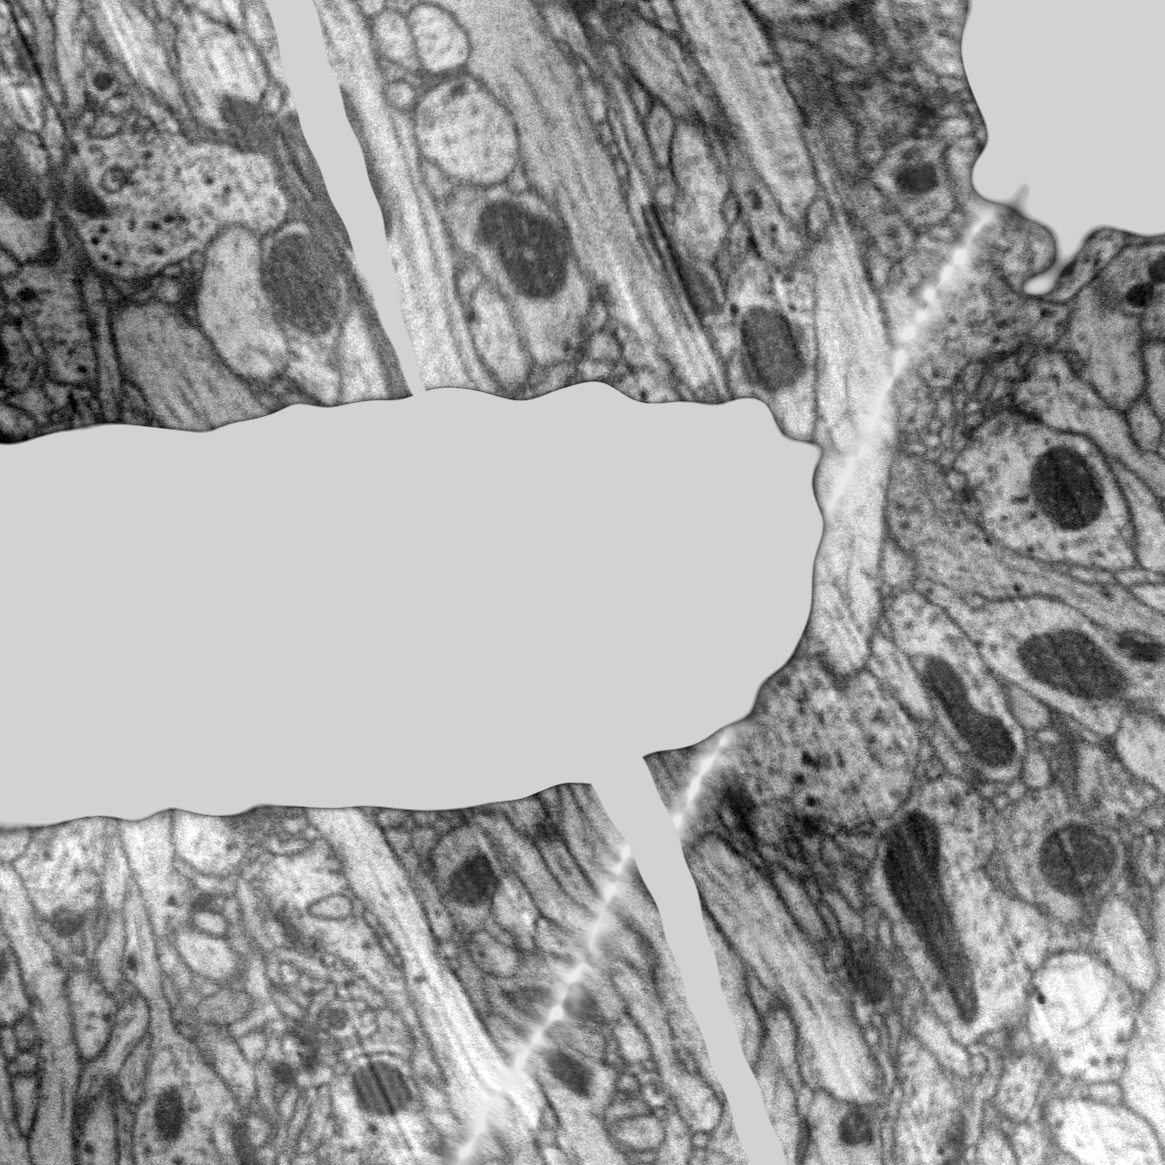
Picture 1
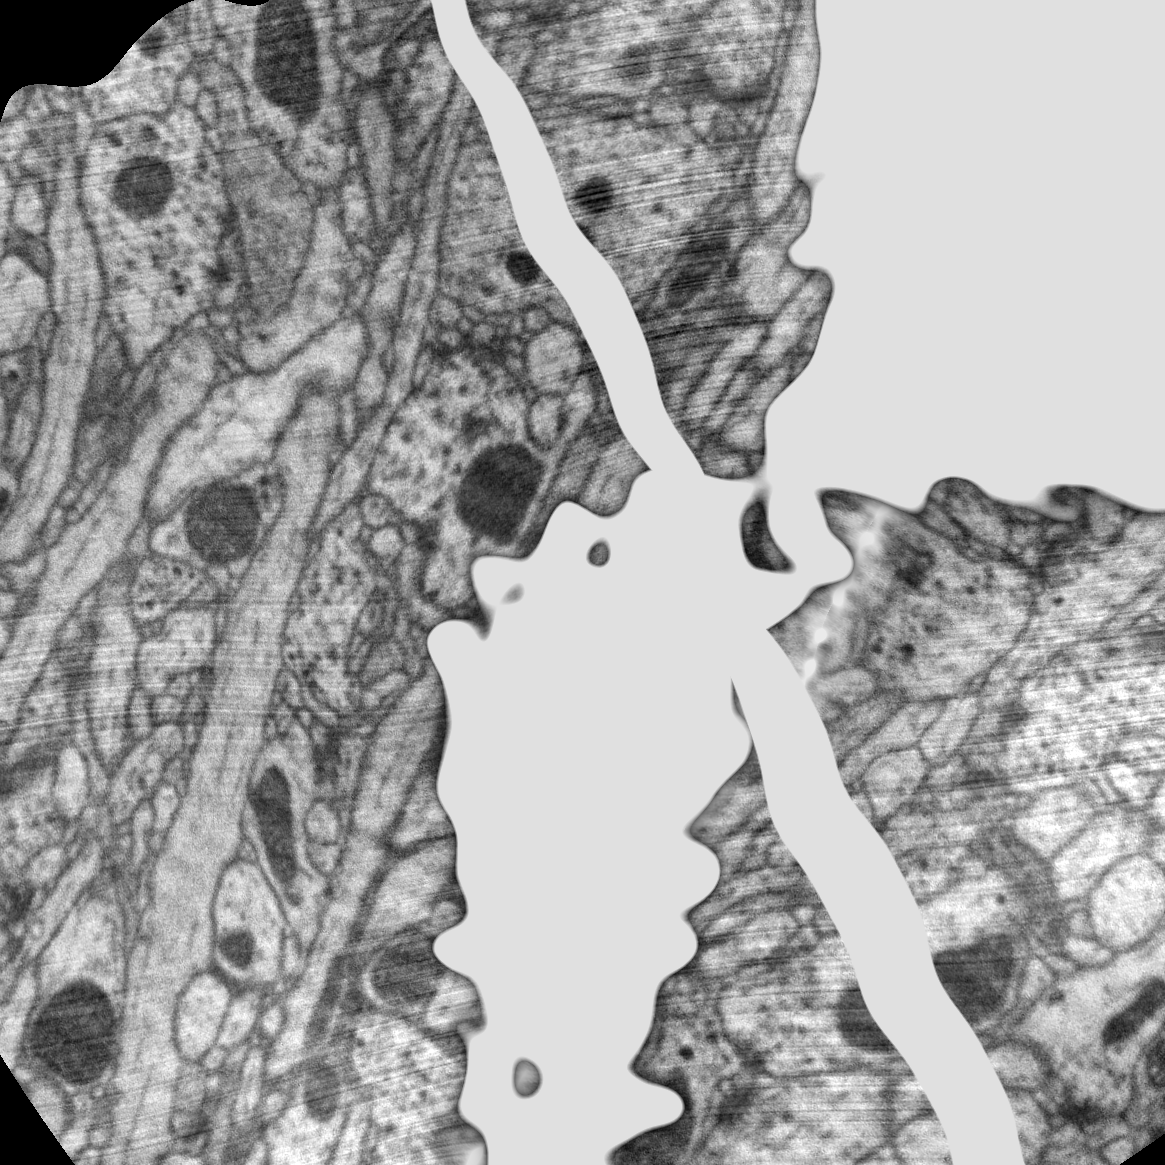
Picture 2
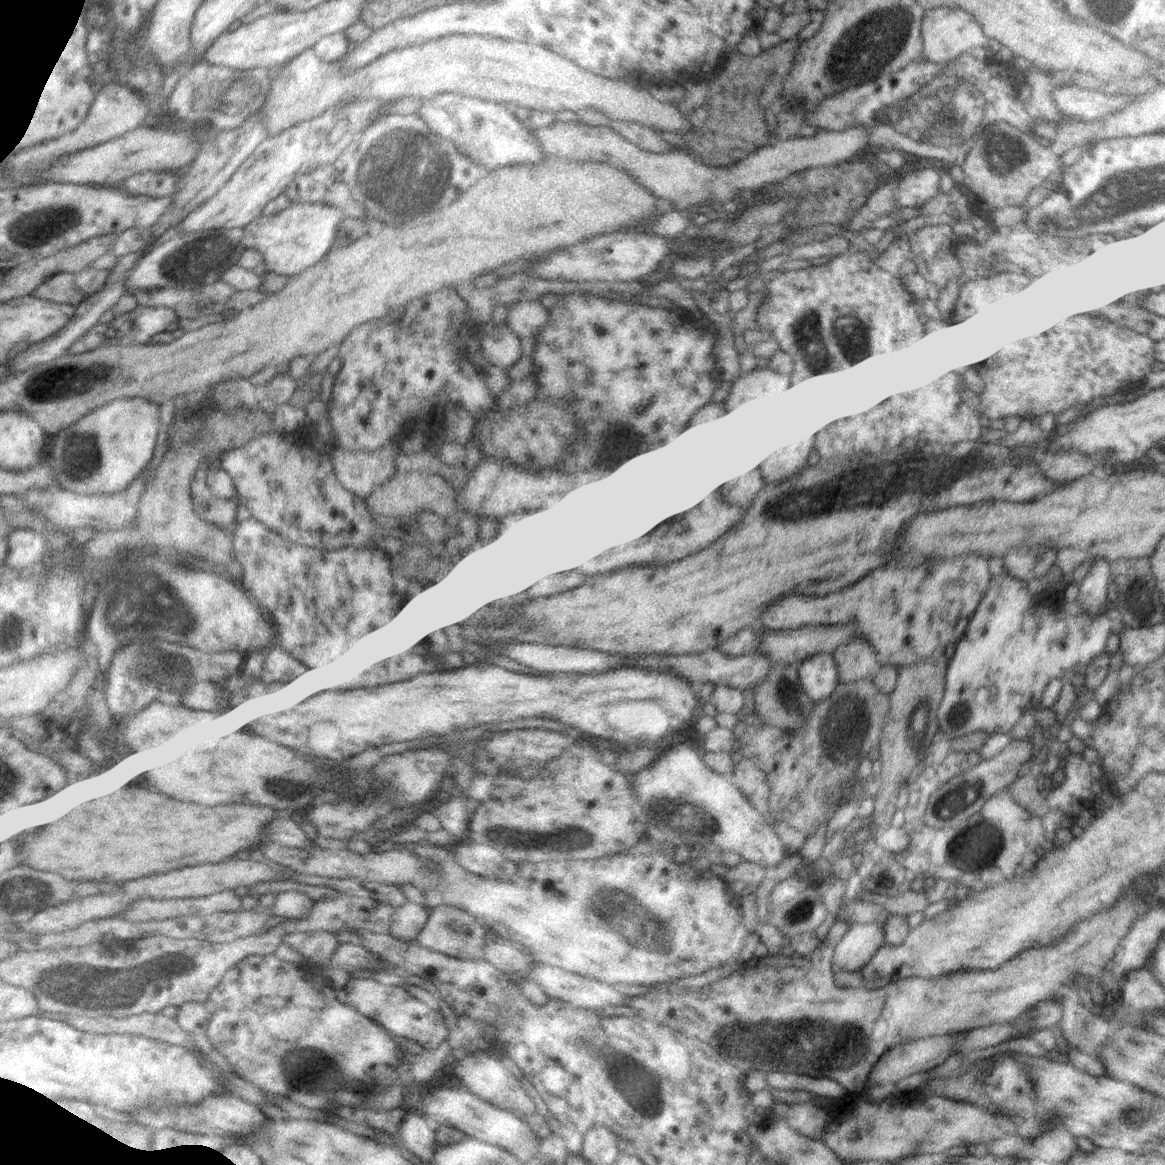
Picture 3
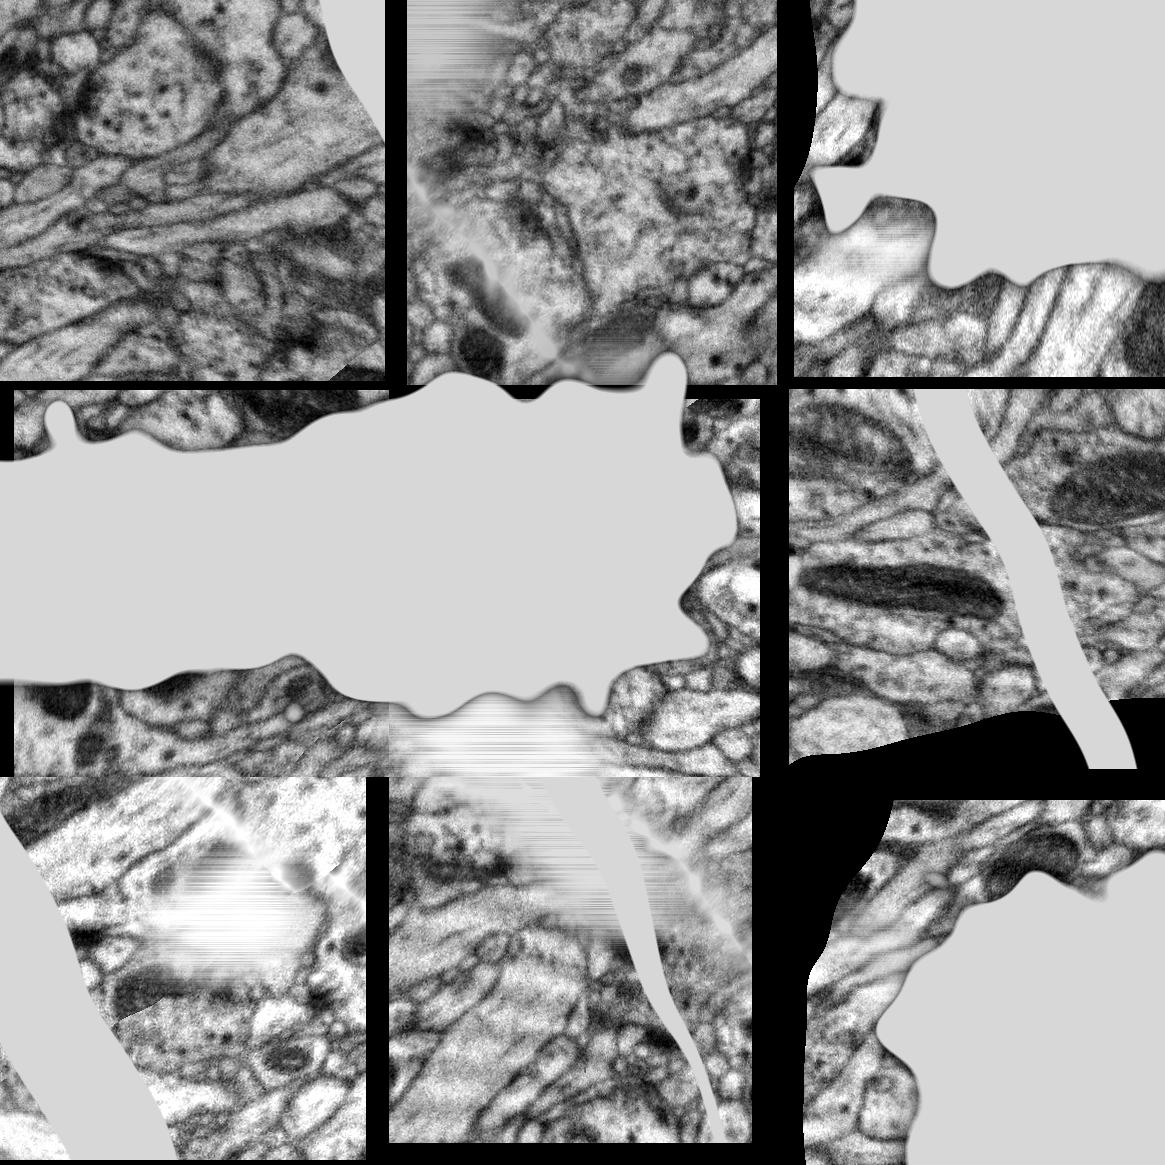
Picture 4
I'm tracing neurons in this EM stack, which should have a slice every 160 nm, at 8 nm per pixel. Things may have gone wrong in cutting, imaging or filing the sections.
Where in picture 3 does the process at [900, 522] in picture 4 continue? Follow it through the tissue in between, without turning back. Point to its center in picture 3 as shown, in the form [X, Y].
[578, 990]

